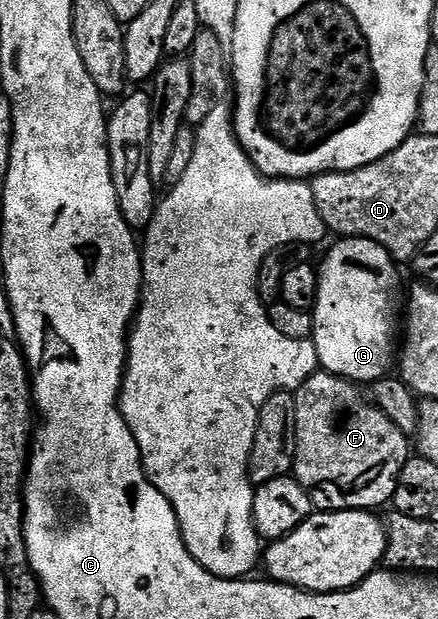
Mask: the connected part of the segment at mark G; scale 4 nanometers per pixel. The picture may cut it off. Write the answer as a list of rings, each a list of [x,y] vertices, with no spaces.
[[[347,236],[337,243],[320,263],[320,290],[312,309],[312,339],[319,365],[325,371],[366,386],[387,375],[390,363],[393,365],[396,360],[394,319],[398,316],[399,265],[375,240]]]

